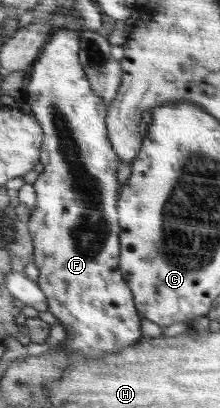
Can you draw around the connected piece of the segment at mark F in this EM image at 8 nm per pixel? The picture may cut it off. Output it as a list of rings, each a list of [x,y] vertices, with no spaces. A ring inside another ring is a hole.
[[[65,28],[57,30],[51,34],[49,40],[42,48],[42,52],[31,66],[30,76],[25,88],[25,99],[31,108],[31,112],[35,115],[35,118],[38,119],[38,123],[41,125],[44,134],[40,148],[40,163],[43,164],[44,169],[39,173],[39,178],[37,178],[37,181],[33,184],[37,197],[37,206],[35,210],[31,212],[29,221],[27,222],[27,228],[34,244],[33,261],[40,272],[36,283],[41,287],[43,293],[45,293],[45,297],[47,297],[47,310],[59,319],[59,324],[63,326],[67,333],[66,339],[64,339],[59,346],[65,347],[65,350],[69,352],[81,351],[81,353],[85,353],[87,356],[91,357],[91,354],[97,354],[97,356],[99,356],[101,352],[115,352],[117,348],[135,345],[142,336],[141,314],[137,312],[137,307],[135,307],[133,302],[131,289],[129,288],[129,285],[127,285],[127,281],[123,279],[123,273],[119,268],[119,234],[121,226],[118,223],[117,212],[117,189],[119,188],[117,172],[121,162],[119,161],[119,158],[117,158],[117,154],[115,154],[111,142],[109,142],[106,129],[107,111],[105,104],[102,103],[101,98],[99,98],[93,91],[93,88],[91,88],[87,75],[79,62],[79,49],[80,34],[78,31]]]

